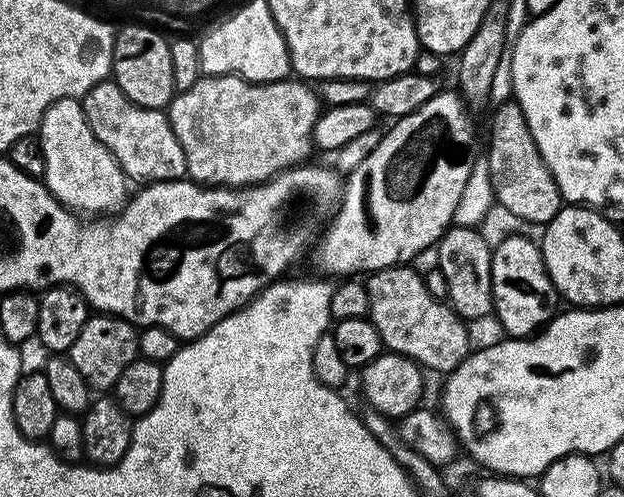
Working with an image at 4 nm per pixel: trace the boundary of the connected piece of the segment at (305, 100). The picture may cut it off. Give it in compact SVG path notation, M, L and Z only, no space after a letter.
M228 73L208 78L198 78L193 86L178 90L167 108L169 123L185 154L185 170L190 180L240 189L268 183L281 172L308 160L305 158L309 150L315 147L313 130L323 112L322 100L308 82L286 77L276 83L251 83Z

